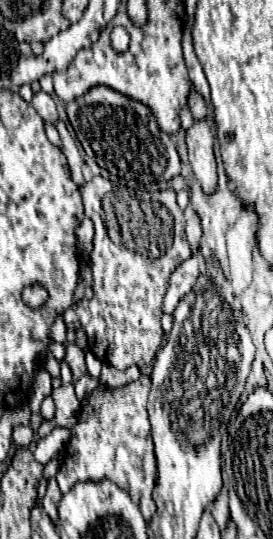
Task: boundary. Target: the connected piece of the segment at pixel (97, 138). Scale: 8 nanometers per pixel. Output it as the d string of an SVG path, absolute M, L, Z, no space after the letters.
M96 85L88 89L82 97L66 103L68 119L76 131L78 141L88 139L96 163L108 169L110 175L120 179L134 179L138 183L152 183L162 179L172 179L180 173L180 157L174 139L156 127L156 117L152 109L136 99L128 99L110 87Z

